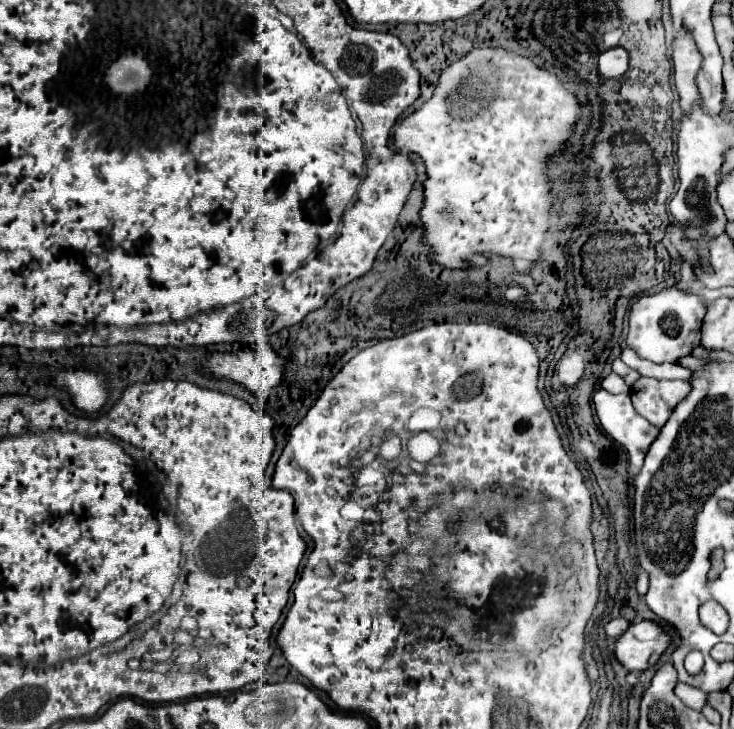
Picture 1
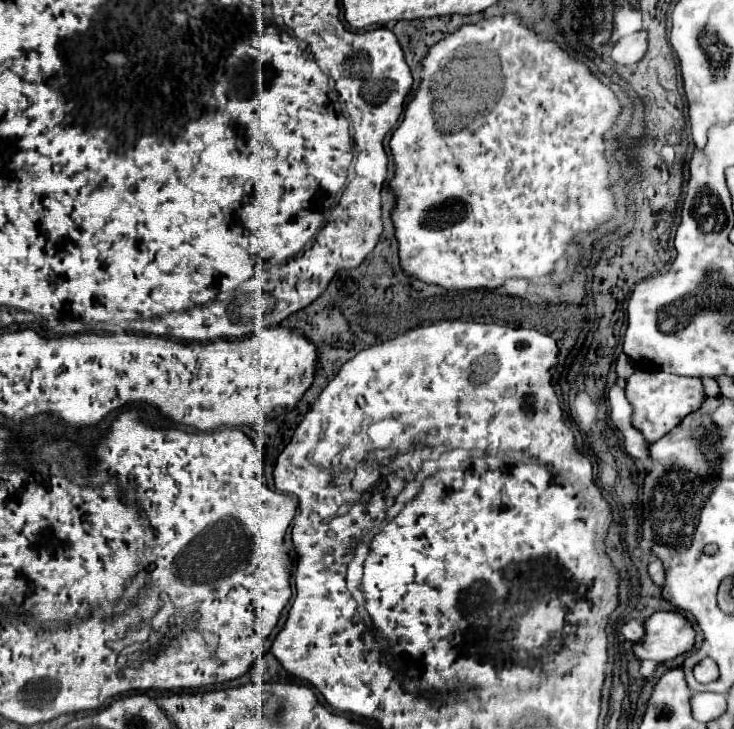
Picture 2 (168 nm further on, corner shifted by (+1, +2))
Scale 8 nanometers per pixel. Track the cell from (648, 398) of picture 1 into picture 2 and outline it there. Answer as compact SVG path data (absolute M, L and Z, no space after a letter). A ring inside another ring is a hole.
M635 370L635 374L627 378L625 392L627 400L633 406L633 426L637 426L645 434L649 444L673 430L677 422L681 422L685 414L697 410L697 406L701 406L705 398L703 384L699 378L667 374L661 370Z

